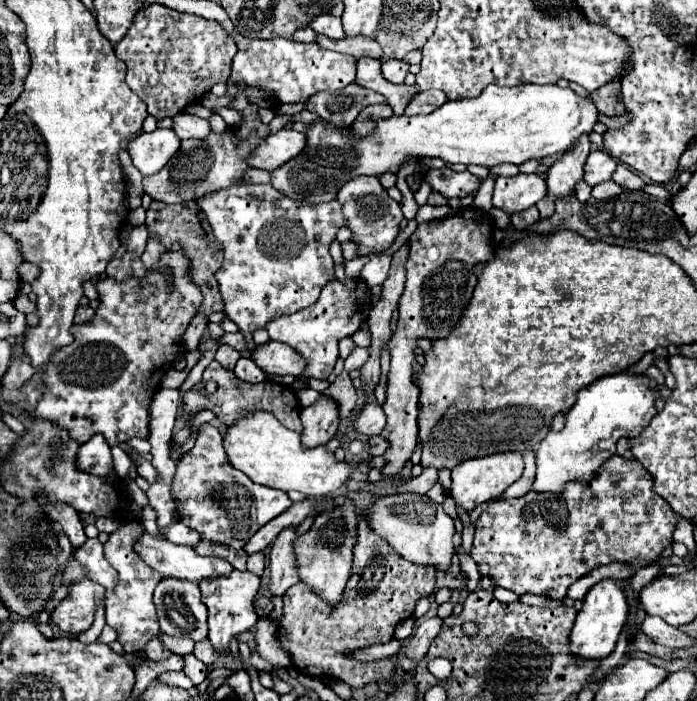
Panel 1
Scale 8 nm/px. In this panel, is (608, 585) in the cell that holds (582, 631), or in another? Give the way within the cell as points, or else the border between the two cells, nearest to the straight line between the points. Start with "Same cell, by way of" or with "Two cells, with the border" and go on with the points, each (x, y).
Same cell, by way of (596, 607)

